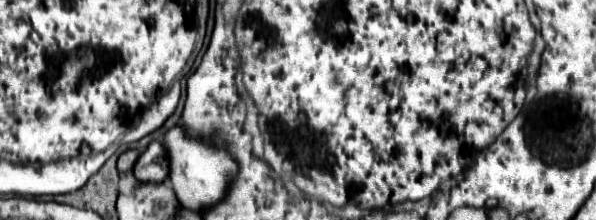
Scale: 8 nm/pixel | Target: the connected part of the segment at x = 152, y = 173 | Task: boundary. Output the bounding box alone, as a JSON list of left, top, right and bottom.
[134,141,170,183]

